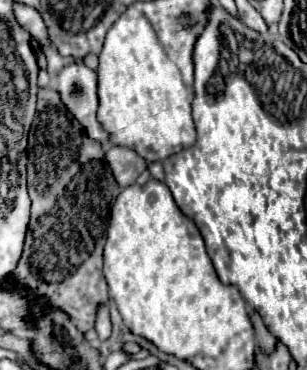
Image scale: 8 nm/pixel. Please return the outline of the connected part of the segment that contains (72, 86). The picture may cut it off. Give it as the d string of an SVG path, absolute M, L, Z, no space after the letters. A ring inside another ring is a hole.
M70 64L58 74L58 92L66 108L86 128L86 134L100 144L108 142L106 130L96 120L98 94L96 94L96 72L84 64Z

